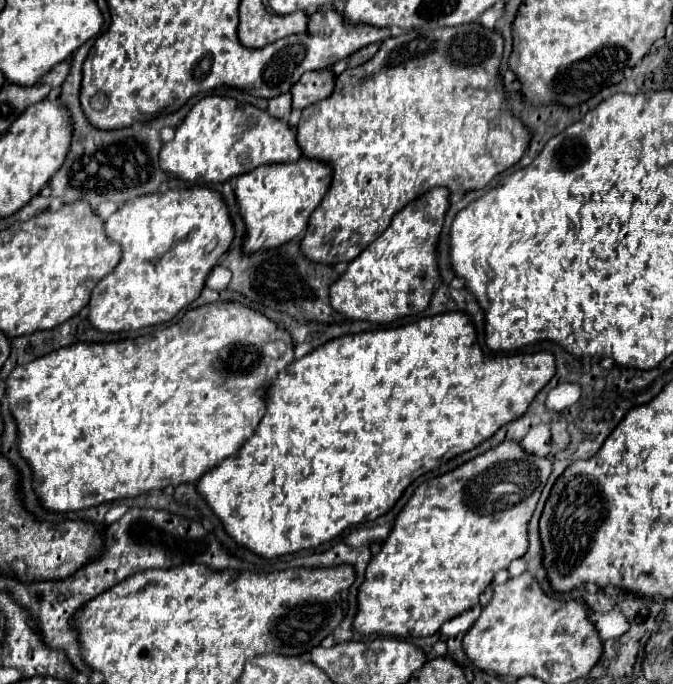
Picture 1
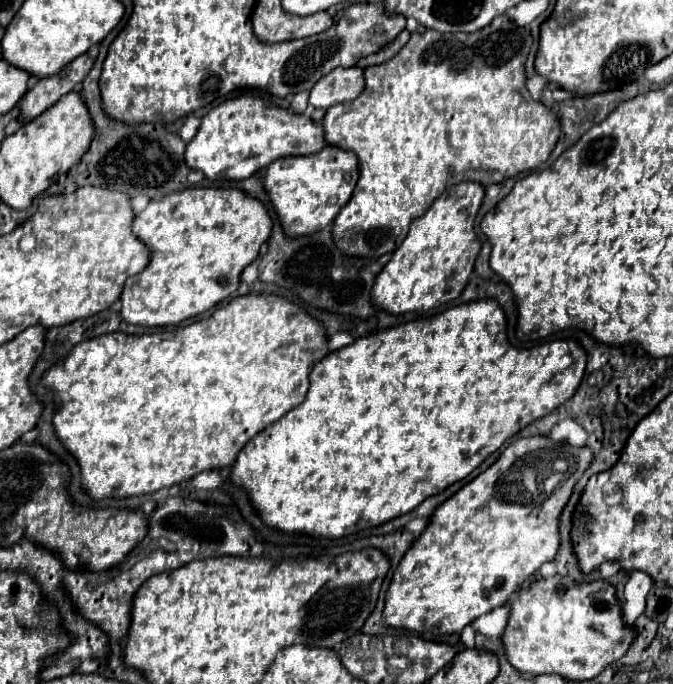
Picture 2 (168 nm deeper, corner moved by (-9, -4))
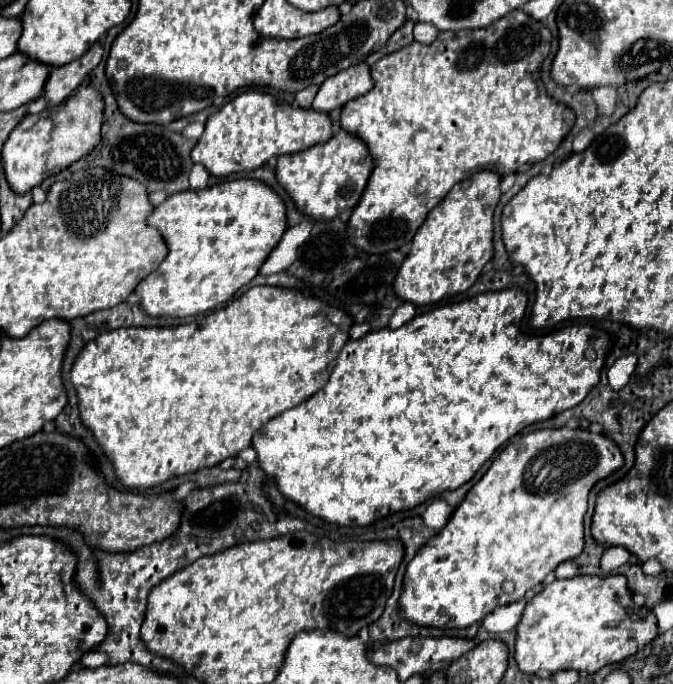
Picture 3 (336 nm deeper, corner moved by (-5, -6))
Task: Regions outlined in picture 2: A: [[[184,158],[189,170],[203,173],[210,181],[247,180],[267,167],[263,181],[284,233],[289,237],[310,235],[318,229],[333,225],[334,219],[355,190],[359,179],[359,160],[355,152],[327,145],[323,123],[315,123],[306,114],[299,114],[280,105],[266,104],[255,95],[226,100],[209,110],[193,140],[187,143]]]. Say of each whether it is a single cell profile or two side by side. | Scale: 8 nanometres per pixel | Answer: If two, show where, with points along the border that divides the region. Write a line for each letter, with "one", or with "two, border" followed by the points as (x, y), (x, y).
A: two, border (327, 145), (309, 154), (290, 154), (278, 157), (267, 167)

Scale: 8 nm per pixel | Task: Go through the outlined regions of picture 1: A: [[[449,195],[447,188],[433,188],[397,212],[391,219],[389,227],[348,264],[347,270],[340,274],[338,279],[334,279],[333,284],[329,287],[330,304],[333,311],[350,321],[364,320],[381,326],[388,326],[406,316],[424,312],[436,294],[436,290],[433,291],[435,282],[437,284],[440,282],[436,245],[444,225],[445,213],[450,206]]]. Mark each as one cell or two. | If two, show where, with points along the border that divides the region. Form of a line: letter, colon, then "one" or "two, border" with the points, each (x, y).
A: one

